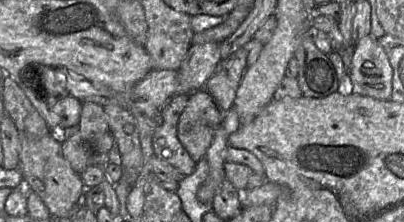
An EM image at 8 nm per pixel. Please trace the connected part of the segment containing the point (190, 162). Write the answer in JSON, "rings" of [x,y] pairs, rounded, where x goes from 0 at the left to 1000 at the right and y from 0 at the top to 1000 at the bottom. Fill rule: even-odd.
{"rings":[[[468,423],[426,432],[396,491],[376,604],[381,698],[441,761],[455,793],[480,775],[485,730],[438,622],[438,563]]]}

